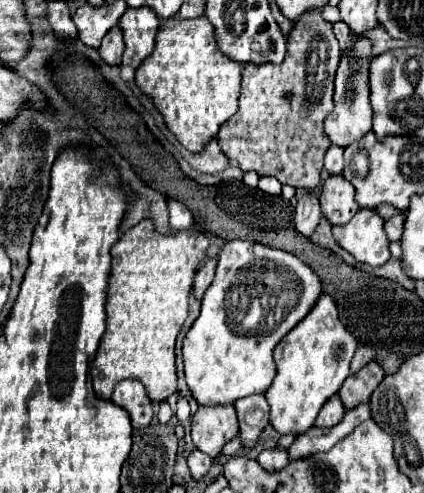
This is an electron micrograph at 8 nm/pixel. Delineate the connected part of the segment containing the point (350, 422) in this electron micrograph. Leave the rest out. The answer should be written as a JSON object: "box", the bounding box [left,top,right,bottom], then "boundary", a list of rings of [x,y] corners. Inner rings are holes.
{"box":[288,403,370,461],"boundary":[[[368,403],[358,405],[354,411],[346,411],[344,419],[332,427],[332,429],[318,429],[312,427],[306,435],[300,435],[288,449],[288,459],[296,461],[320,451],[328,451],[332,445],[336,445],[340,439],[344,439],[348,433],[354,431],[354,427],[358,427],[362,421],[366,421],[370,417],[370,407]]]}

